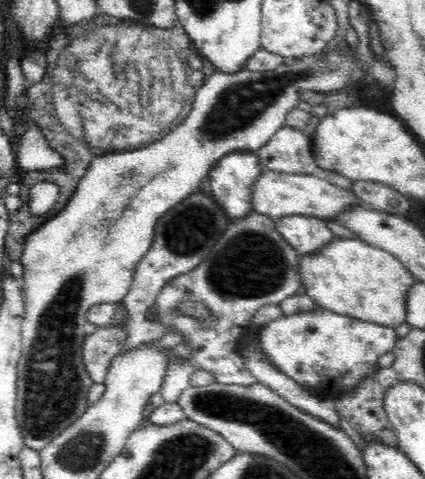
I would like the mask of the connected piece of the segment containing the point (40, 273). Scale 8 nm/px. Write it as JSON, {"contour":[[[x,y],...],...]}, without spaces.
{"contour":[[[348,45],[347,48],[338,50],[337,46],[330,49],[325,56],[323,51],[314,54],[313,56],[304,56],[299,58],[297,62],[292,65],[282,64],[273,69],[272,71],[257,72],[250,70],[238,71],[238,73],[222,73],[215,71],[208,79],[204,81],[203,86],[200,87],[194,94],[194,102],[191,111],[188,116],[180,123],[176,128],[171,128],[170,133],[164,136],[160,141],[155,141],[144,149],[135,149],[128,151],[128,153],[114,153],[106,154],[97,158],[94,158],[90,163],[90,167],[86,171],[86,175],[82,177],[78,183],[78,187],[74,190],[74,193],[70,196],[64,209],[61,209],[57,215],[46,223],[38,226],[36,231],[33,231],[30,236],[27,237],[26,244],[23,245],[23,255],[20,257],[21,264],[23,265],[23,280],[24,280],[24,301],[25,301],[25,313],[22,321],[22,353],[17,363],[17,378],[18,378],[18,391],[16,398],[16,415],[23,435],[23,442],[25,446],[40,451],[44,449],[46,445],[54,439],[54,437],[60,435],[69,425],[74,423],[85,411],[89,408],[87,402],[87,395],[90,387],[94,385],[89,373],[86,371],[83,362],[83,343],[87,333],[85,332],[85,325],[87,321],[87,313],[90,308],[96,305],[104,303],[118,303],[123,301],[125,295],[130,289],[133,281],[134,272],[136,271],[136,265],[138,261],[146,255],[147,251],[154,242],[154,229],[158,220],[164,213],[168,212],[168,209],[172,209],[174,205],[184,201],[184,198],[190,194],[202,190],[205,188],[207,178],[210,171],[214,168],[214,165],[221,161],[228,153],[244,152],[257,154],[260,149],[266,146],[266,143],[286,124],[287,114],[301,102],[300,91],[314,91],[316,93],[334,93],[334,91],[349,91],[358,83],[358,79],[352,76],[354,71],[354,62],[358,59],[357,49]]]}

